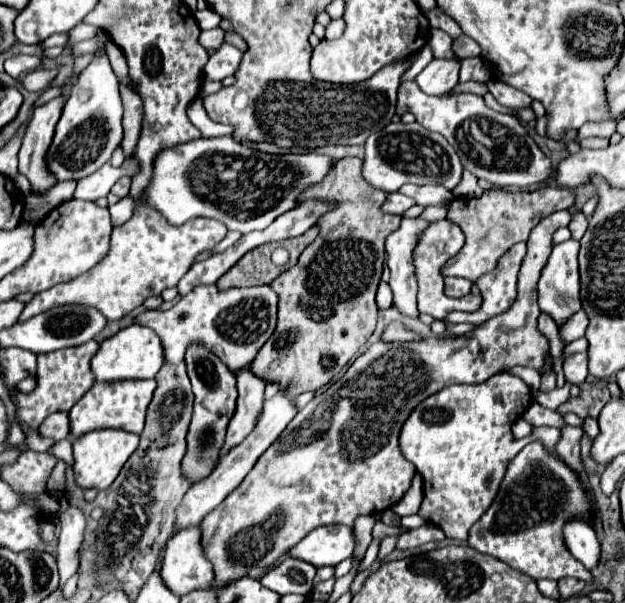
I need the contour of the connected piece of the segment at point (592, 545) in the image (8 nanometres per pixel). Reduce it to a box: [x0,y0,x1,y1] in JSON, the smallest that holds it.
[565,519,601,571]

